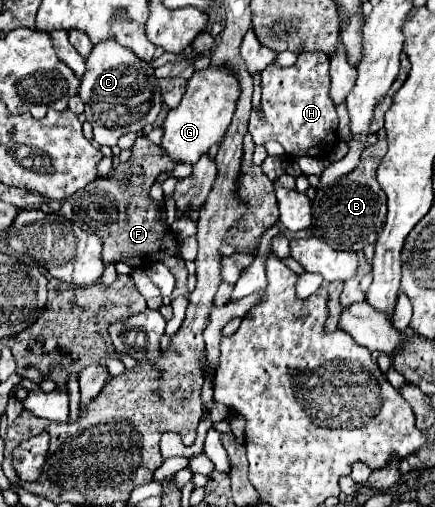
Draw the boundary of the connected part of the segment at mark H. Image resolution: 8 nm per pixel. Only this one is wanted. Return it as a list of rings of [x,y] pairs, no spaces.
[[[301,53],[299,57],[297,57],[297,63],[293,65],[293,67],[275,67],[275,65],[269,65],[269,67],[265,67],[263,71],[261,71],[261,115],[251,115],[251,137],[253,137],[253,141],[255,141],[255,145],[263,145],[265,141],[269,141],[269,139],[275,139],[275,141],[279,141],[281,145],[283,145],[283,149],[285,149],[285,155],[289,155],[289,157],[295,157],[295,155],[309,155],[309,157],[317,157],[317,155],[321,155],[321,151],[329,145],[329,143],[335,143],[335,139],[337,139],[337,113],[335,113],[335,105],[333,105],[333,101],[331,101],[331,97],[329,97],[329,83],[331,83],[331,77],[329,77],[329,57],[325,55],[325,53]]]

